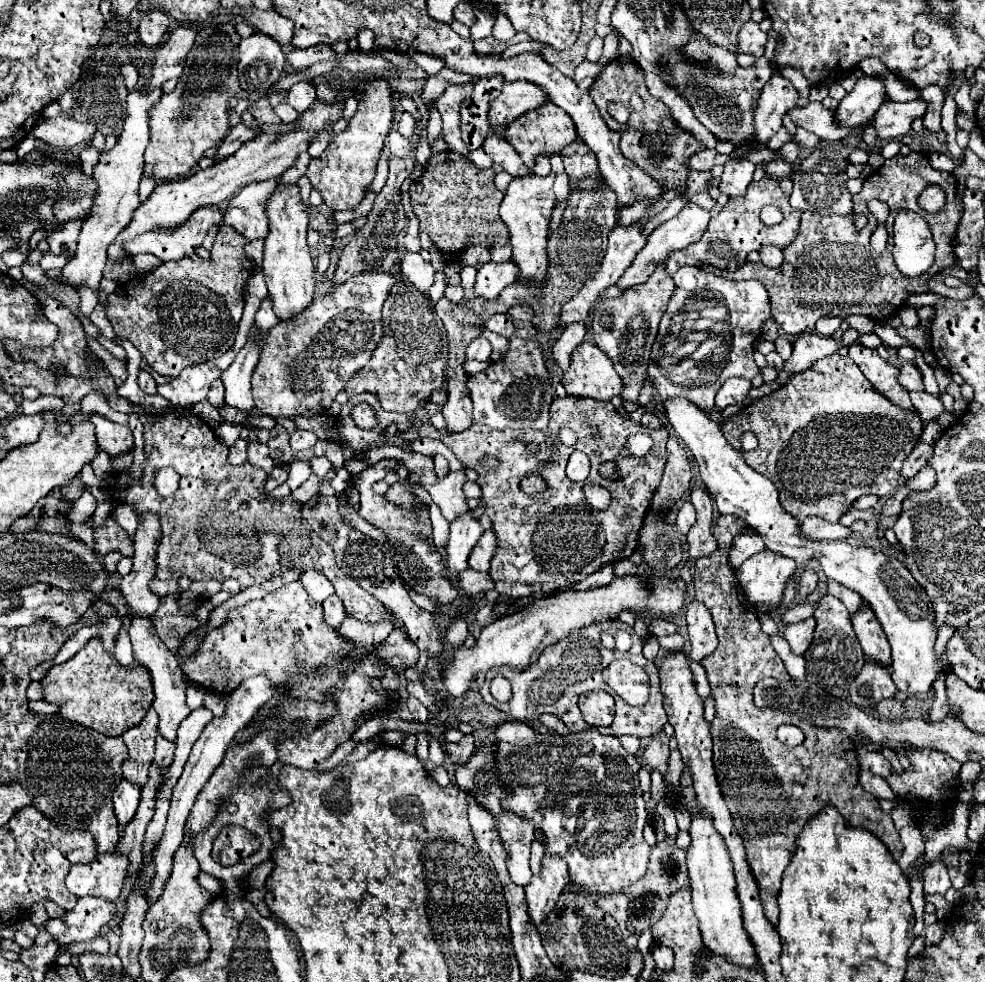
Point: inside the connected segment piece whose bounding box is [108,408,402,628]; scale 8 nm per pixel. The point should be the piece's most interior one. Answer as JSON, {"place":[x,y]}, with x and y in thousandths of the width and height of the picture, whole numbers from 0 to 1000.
{"place":[220,517]}

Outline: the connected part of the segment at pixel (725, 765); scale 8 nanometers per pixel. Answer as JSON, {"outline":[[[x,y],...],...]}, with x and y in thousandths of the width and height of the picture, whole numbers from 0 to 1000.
{"outline":[[[731,524],[724,542],[729,552],[729,568],[725,568],[727,564],[719,564],[707,570],[705,601],[707,611],[723,623],[729,646],[729,660],[721,668],[713,670],[713,678],[719,686],[727,715],[727,729],[721,737],[721,747],[725,754],[723,776],[731,807],[745,835],[745,845],[755,857],[757,876],[763,892],[768,894],[776,931],[786,943],[790,943],[788,914],[794,890],[808,868],[810,849],[837,821],[847,819],[863,843],[885,847],[899,859],[908,876],[914,876],[918,862],[904,829],[895,827],[891,815],[873,800],[869,762],[855,743],[845,743],[845,754],[830,754],[828,745],[832,741],[828,741],[824,735],[814,737],[818,754],[808,762],[800,762],[788,754],[788,741],[792,737],[808,737],[808,727],[784,721],[768,721],[763,713],[763,703],[772,692],[784,688],[798,695],[802,688],[792,668],[784,660],[782,648],[772,640],[768,617],[763,617],[763,613],[755,607],[747,580],[735,566],[735,560],[743,556],[747,543],[757,536],[746,524]]]}

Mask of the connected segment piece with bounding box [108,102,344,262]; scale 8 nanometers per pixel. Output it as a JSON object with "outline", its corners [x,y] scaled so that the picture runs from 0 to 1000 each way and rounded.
{"outline":[[[319,104],[311,114],[305,116],[305,128],[301,134],[264,136],[258,143],[254,143],[252,147],[248,147],[248,151],[244,151],[244,155],[240,155],[240,159],[234,159],[231,163],[223,163],[223,167],[217,167],[209,173],[201,173],[201,175],[193,177],[193,181],[175,183],[173,187],[158,189],[154,193],[154,198],[138,212],[134,226],[122,236],[118,246],[110,253],[110,263],[116,267],[122,267],[124,263],[132,263],[130,257],[126,257],[126,253],[124,253],[126,244],[132,244],[132,242],[138,242],[140,238],[152,236],[154,232],[177,232],[179,228],[187,228],[187,224],[191,224],[191,220],[203,210],[225,208],[229,202],[234,202],[236,198],[240,198],[244,191],[248,191],[254,185],[282,181],[292,169],[298,167],[301,159],[307,153],[313,153],[313,145],[315,145],[317,136],[327,132],[329,124],[339,126],[347,118],[347,112],[349,112],[349,106]]]}

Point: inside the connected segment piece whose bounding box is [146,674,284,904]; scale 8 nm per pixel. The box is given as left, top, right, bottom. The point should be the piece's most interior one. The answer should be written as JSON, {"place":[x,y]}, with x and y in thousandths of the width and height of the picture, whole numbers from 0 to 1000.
{"place":[212,763]}

